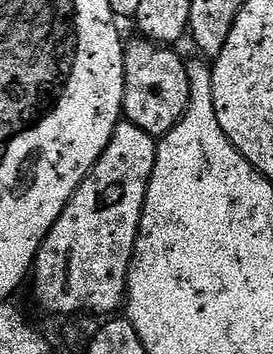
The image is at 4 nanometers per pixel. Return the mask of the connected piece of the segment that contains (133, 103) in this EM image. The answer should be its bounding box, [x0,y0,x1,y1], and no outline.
[123,40,189,136]

